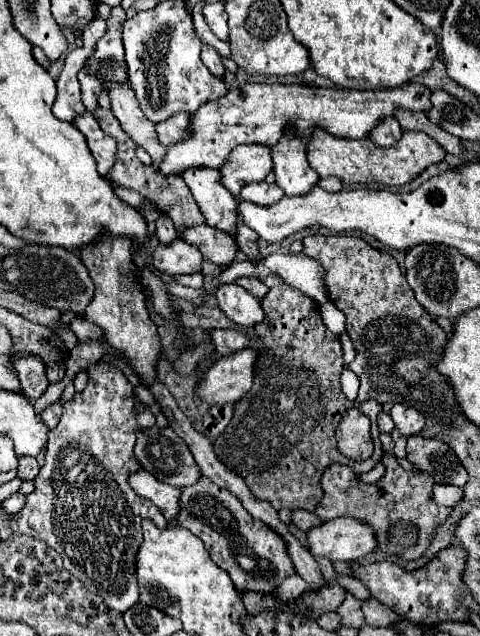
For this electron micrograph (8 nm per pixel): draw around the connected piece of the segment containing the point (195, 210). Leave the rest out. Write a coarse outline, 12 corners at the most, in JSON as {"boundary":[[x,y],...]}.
{"boundary":[[112,111],[94,115],[116,139],[108,179],[138,191],[172,217],[178,237],[204,223],[200,207],[178,175],[142,171],[134,141]]}

